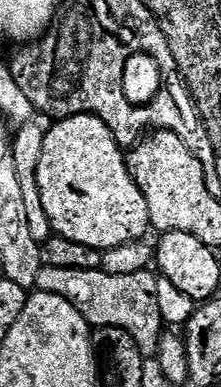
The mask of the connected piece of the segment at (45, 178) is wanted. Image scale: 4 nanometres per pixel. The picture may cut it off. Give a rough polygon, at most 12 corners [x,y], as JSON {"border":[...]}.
{"border":[[109,127],[46,129],[37,186],[54,235],[142,241],[149,206]]}

